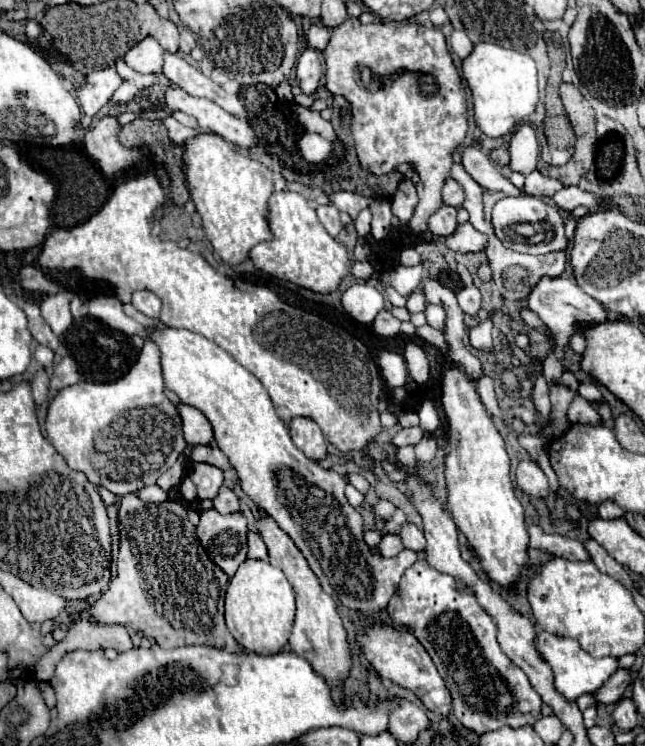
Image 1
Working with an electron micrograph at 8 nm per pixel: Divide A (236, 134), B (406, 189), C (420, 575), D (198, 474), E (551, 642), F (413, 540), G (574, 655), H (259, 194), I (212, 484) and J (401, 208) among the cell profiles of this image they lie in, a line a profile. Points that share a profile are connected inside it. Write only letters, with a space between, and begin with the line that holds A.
A
B J
C
D I
E G
F
H

